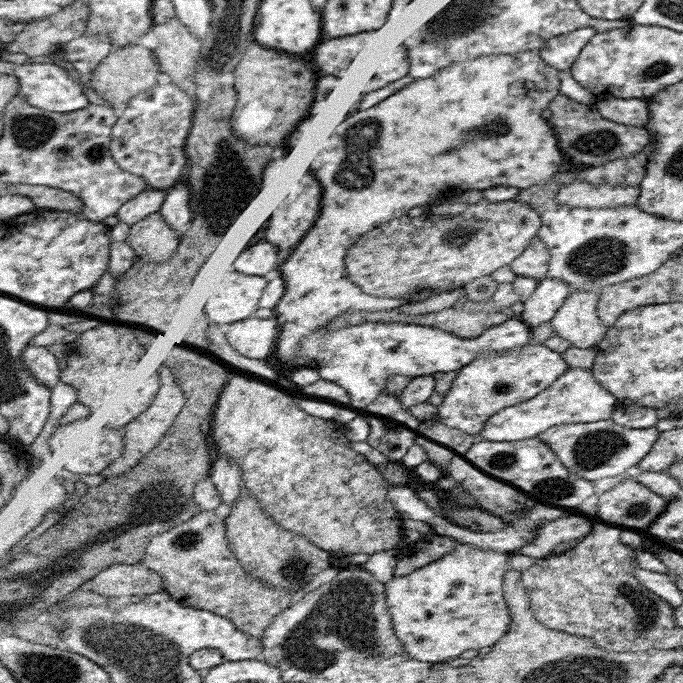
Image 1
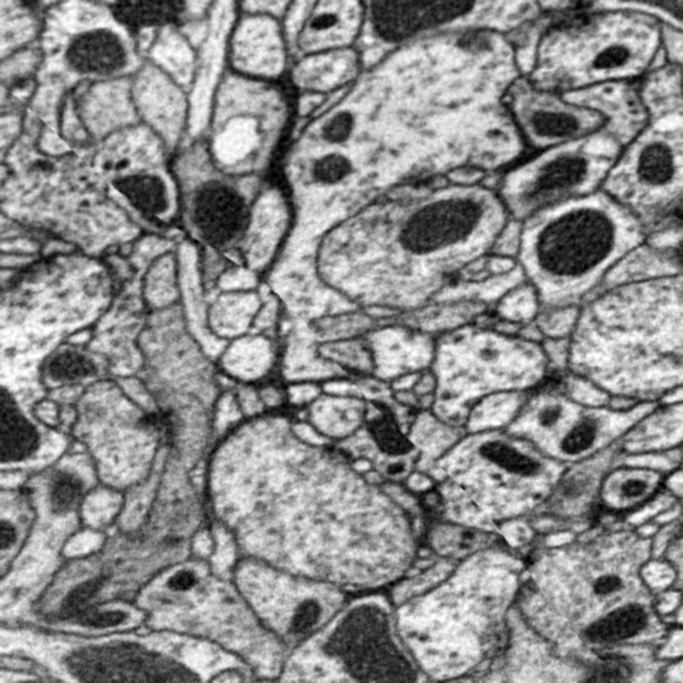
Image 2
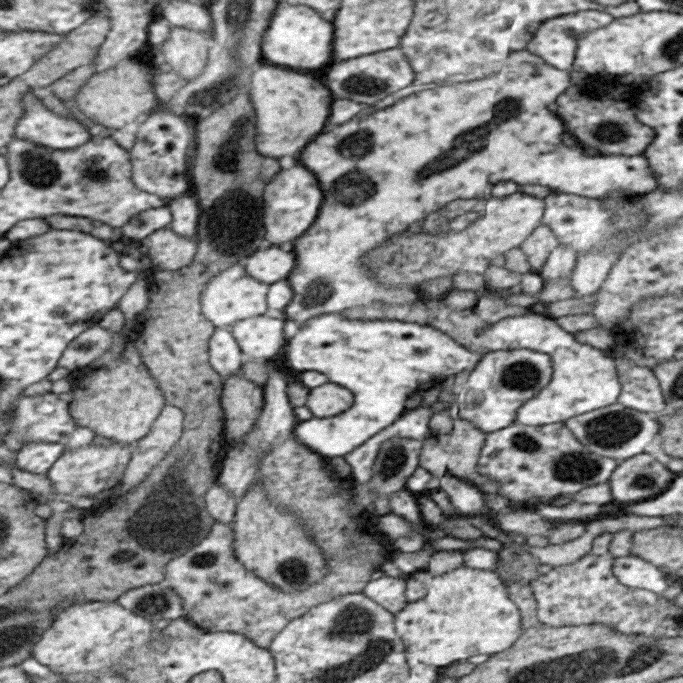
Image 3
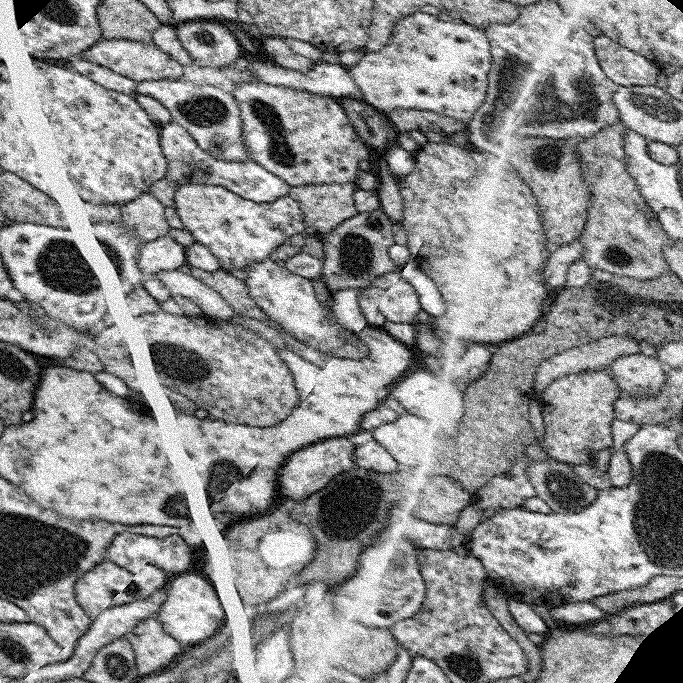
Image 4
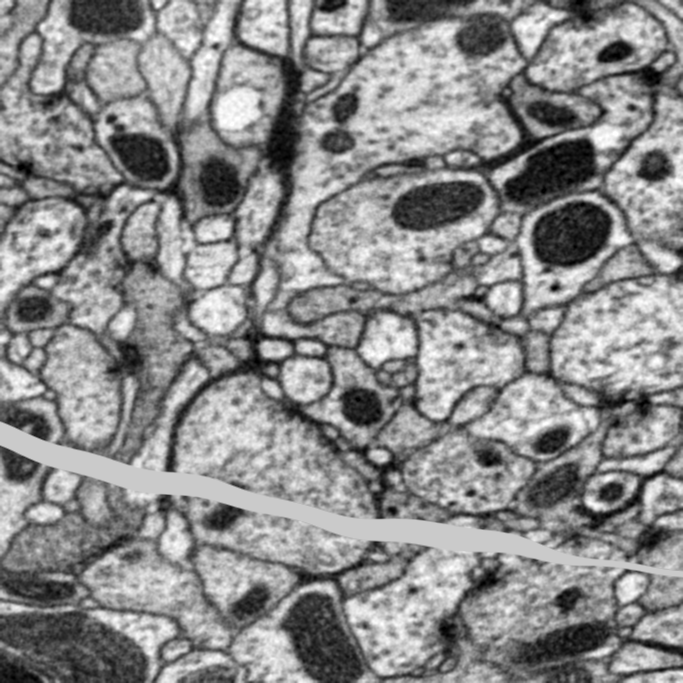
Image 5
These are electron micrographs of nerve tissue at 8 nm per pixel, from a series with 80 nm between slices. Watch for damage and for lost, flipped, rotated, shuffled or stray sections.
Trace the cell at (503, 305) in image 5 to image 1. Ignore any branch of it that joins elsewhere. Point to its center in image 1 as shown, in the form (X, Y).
(540, 307)

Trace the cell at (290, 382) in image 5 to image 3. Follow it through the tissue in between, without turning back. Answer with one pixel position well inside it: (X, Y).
(328, 401)

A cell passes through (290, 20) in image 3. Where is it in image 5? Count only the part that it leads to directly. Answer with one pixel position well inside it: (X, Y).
(264, 23)

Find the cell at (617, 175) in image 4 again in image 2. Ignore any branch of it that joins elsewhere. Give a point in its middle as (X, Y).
(189, 598)

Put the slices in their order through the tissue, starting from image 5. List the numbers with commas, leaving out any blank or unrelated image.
5, 2, 4, 1, 3

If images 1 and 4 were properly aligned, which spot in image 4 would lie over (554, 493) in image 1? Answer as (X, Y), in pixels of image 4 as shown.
(259, 102)

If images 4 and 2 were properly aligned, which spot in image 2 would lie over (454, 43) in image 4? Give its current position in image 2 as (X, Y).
(458, 656)

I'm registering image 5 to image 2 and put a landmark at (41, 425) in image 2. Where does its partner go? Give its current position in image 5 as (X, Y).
(11, 369)

